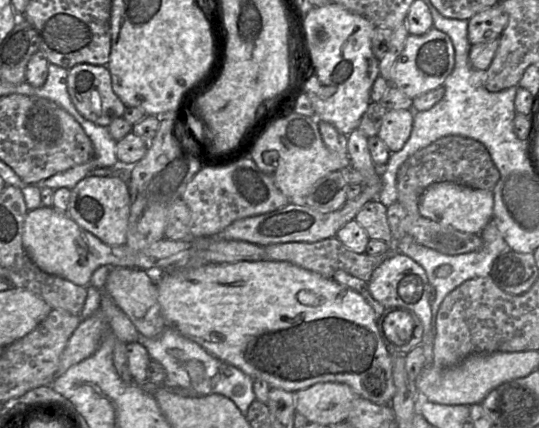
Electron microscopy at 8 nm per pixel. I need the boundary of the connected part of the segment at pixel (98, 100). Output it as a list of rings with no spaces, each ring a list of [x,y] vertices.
[[[75,65],[68,71],[67,89],[77,111],[96,125],[108,127],[126,109],[113,91],[107,66]]]

